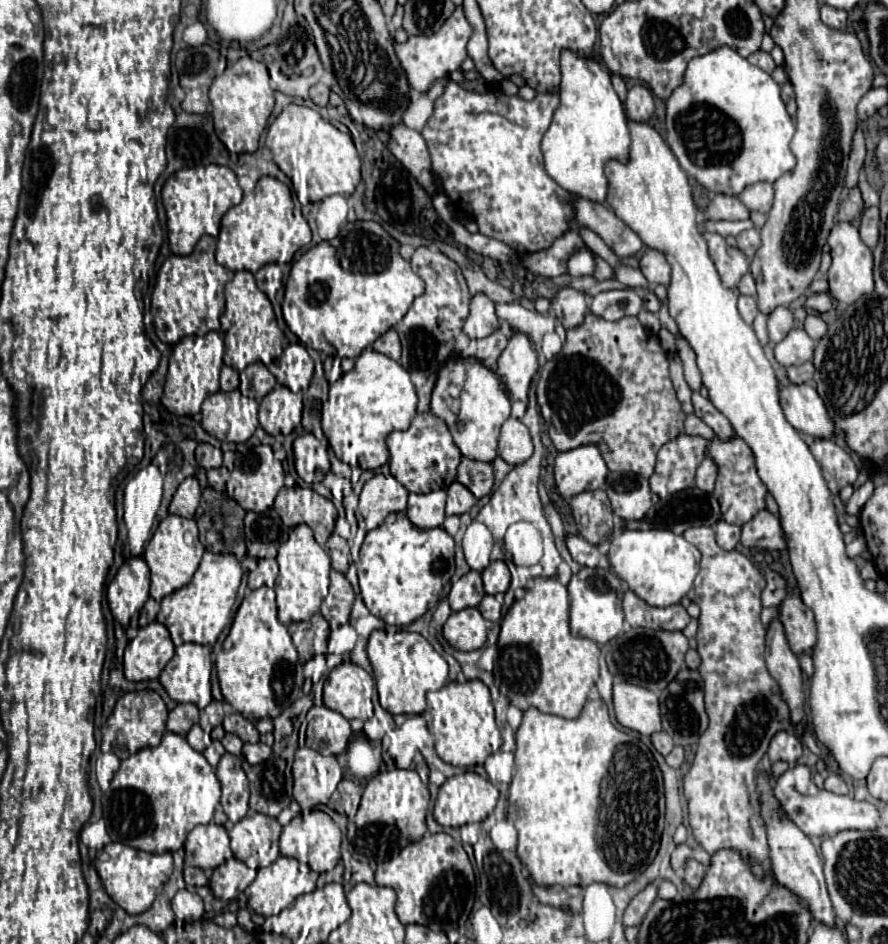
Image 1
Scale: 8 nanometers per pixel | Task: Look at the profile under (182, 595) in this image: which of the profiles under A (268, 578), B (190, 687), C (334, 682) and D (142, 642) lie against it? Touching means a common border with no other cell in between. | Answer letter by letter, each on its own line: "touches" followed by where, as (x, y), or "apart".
A: apart
B: touches (194, 642)
C: apart
D: touches (167, 630)

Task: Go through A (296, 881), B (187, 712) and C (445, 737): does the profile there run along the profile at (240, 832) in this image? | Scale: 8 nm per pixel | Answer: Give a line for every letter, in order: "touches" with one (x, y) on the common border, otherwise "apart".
A: touches (267, 865)
B: apart
C: apart

